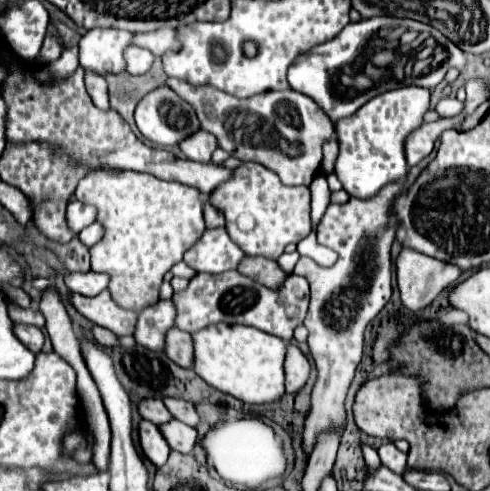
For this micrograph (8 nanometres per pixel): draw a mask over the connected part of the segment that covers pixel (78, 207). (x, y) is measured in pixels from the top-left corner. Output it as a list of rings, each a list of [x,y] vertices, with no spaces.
[[[77,200],[75,202],[69,202],[65,220],[67,220],[69,230],[73,234],[79,234],[85,226],[89,226],[89,224],[95,222],[95,208],[89,208],[85,204],[79,204]]]

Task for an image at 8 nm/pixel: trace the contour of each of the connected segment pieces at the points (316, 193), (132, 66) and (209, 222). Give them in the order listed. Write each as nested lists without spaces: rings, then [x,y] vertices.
[[[323,174],[315,176],[315,180],[311,182],[309,188],[311,188],[311,220],[313,220],[313,226],[317,226],[321,216],[323,216],[323,212],[325,212],[325,208],[329,206],[331,192],[329,192],[329,188],[325,184],[325,176]]]
[[[127,46],[123,56],[125,56],[125,64],[127,64],[125,70],[129,74],[145,74],[155,60],[155,56],[149,50],[139,48],[139,46]]]
[[[205,202],[205,226],[207,228],[221,228],[225,224],[223,214],[217,208],[211,208],[209,202]]]

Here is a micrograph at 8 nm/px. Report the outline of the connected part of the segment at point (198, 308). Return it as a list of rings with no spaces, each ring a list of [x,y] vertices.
[[[229,270],[223,274],[195,274],[189,286],[183,292],[173,294],[173,304],[177,310],[175,326],[185,332],[197,332],[209,324],[227,322],[227,324],[245,324],[259,328],[271,336],[277,336],[285,342],[293,340],[295,326],[303,324],[307,306],[309,306],[309,284],[303,276],[289,274],[281,288],[267,288],[253,278]]]

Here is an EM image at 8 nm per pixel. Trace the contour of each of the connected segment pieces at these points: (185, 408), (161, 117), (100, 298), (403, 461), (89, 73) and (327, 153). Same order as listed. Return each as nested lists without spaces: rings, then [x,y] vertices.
[[[165,398],[163,404],[167,406],[167,410],[171,412],[173,418],[189,424],[189,426],[197,426],[199,422],[199,416],[195,412],[195,406],[191,402],[185,402],[185,400],[179,400],[179,398]]]
[[[159,86],[139,100],[139,104],[135,108],[135,122],[137,122],[139,132],[147,140],[151,140],[159,146],[179,144],[185,136],[191,136],[193,132],[199,130],[199,120],[193,112],[193,106],[187,104],[185,100],[181,100],[169,86]]]
[[[103,290],[93,298],[81,294],[69,294],[69,300],[73,308],[93,324],[103,326],[117,336],[133,334],[137,312],[125,312],[123,308],[117,308],[117,304],[113,304],[113,298],[109,296],[107,290]]]
[[[393,442],[381,444],[377,452],[379,452],[379,458],[381,458],[383,466],[393,470],[395,474],[403,474],[405,472],[405,468],[407,468],[407,454],[399,452]]]
[[[85,70],[85,84],[87,84],[89,96],[93,98],[95,106],[107,110],[109,108],[109,98],[107,98],[107,82],[105,82],[105,76],[99,76],[93,70]]]
[[[329,140],[323,144],[323,170],[329,174],[333,172],[333,162],[337,158],[337,142]]]

